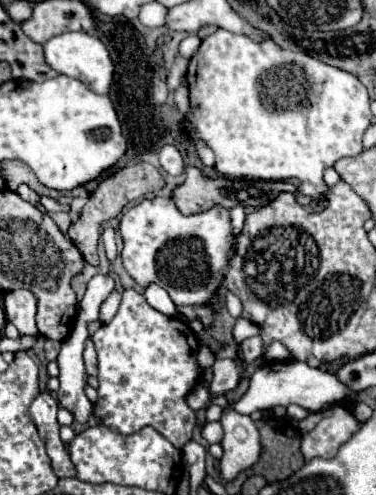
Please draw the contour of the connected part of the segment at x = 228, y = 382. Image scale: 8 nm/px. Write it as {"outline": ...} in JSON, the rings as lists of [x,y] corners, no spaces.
{"outline":[[[227,359],[227,361],[215,361],[213,365],[213,381],[207,387],[211,397],[225,395],[227,391],[235,389],[239,383],[239,373],[237,373],[237,361]]]}

